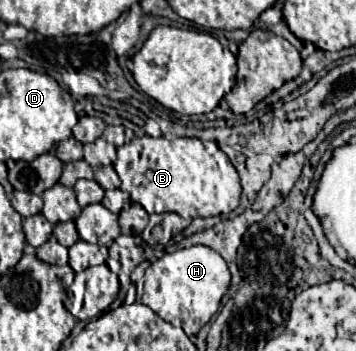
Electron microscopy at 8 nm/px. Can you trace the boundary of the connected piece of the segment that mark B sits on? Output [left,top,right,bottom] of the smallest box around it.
[114,137,240,219]

